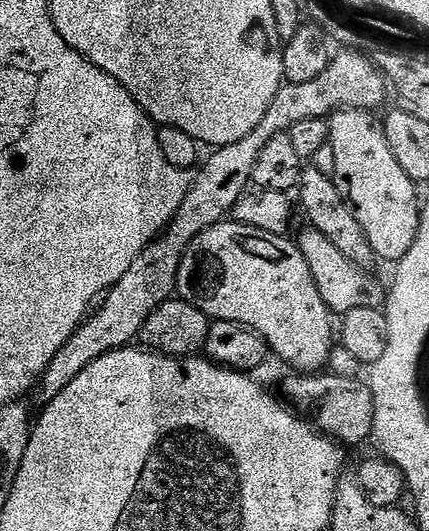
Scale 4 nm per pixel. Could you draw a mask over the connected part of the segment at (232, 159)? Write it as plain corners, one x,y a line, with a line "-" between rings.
341,51
338,55
336,52
330,58
327,69
323,69
323,73
319,73
319,77
314,77
312,81
282,82
279,93
275,93
271,105
267,105
267,113
263,113
259,125
255,125
255,129
251,129
247,137
216,148
212,152
213,156
206,163
204,160
200,164
199,170
194,174
191,189
187,197
183,197
183,205
179,205
169,226
147,245
147,249
143,249
143,253
139,253
139,257
135,257
135,261
131,261
131,269
127,269
127,273
123,273
115,286
105,293
99,306
88,316
86,322
75,329
63,349
59,349
55,357
51,357
51,365
47,365
47,369
41,374
35,391
38,404
55,401
55,397
59,397
59,393
63,393
63,389
67,389
67,385
71,385
71,381
75,381
75,377
79,377
79,373
83,373
83,369
91,365
91,361
121,347
130,346
140,336
147,317
151,317
151,313
155,313
159,305
174,298
179,265
191,241
195,241
199,233
230,218
235,201
239,201
239,197
250,190
259,153
263,153
263,148
273,138
286,134
291,125
308,121
310,117
328,119
337,111
376,112
377,107
384,105
385,95
387,99
385,76
372,58
367,59
357,51

